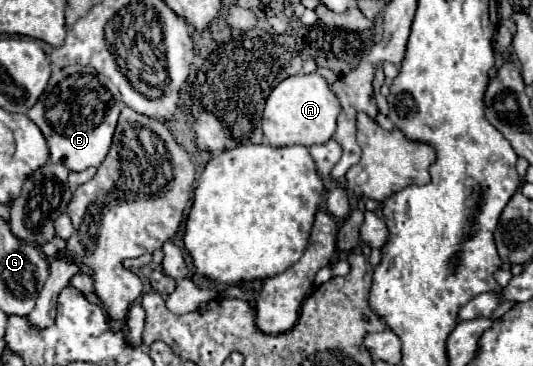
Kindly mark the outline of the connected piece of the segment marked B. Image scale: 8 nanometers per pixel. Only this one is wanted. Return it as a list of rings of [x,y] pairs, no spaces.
[[[66,66],[66,68],[60,68],[60,70],[52,72],[44,94],[26,112],[26,116],[44,134],[46,144],[48,144],[48,152],[50,152],[50,162],[62,164],[70,172],[82,172],[90,166],[100,166],[102,160],[106,158],[122,106],[124,106],[124,102],[120,100],[118,90],[114,86],[106,86],[102,82],[102,78],[96,74],[94,68],[90,68],[90,66]]]

